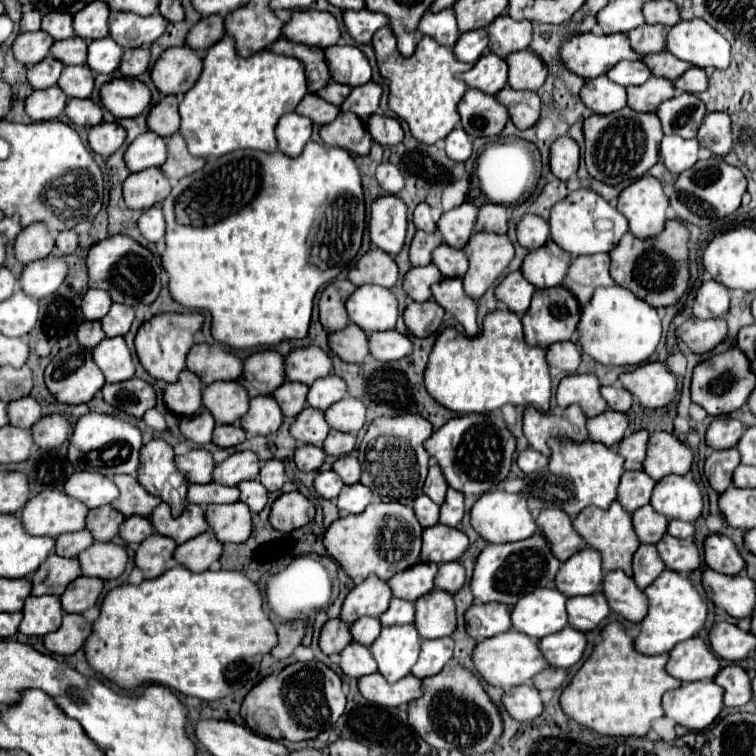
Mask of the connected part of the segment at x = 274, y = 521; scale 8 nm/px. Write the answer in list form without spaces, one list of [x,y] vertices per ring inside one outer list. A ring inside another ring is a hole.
[[[288,492],[274,500],[270,508],[270,524],[274,530],[292,532],[306,526],[314,518],[312,502],[300,492]]]

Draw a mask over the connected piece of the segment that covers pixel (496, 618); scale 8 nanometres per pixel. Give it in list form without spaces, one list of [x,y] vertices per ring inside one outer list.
[[[472,604],[464,618],[466,632],[476,642],[510,630],[510,608],[506,604]]]

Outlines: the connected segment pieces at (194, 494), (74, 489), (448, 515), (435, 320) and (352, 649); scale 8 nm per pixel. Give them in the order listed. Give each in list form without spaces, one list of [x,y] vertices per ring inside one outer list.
[[[216,482],[210,484],[190,484],[186,502],[188,504],[212,504],[212,502],[236,502],[238,500],[238,488],[228,488]]]
[[[96,472],[72,474],[64,484],[64,492],[70,498],[80,500],[88,508],[110,504],[118,496],[118,488],[112,484],[112,480],[106,476],[98,476]]]
[[[448,488],[446,500],[440,506],[440,524],[458,526],[462,516],[464,516],[464,496],[462,496],[462,492],[456,492],[454,488]]]
[[[434,300],[428,302],[410,302],[402,314],[404,324],[408,328],[410,334],[426,338],[430,334],[434,334],[444,318],[444,308],[440,304],[436,304]]]
[[[350,642],[340,652],[340,668],[350,678],[360,678],[360,676],[366,676],[366,674],[372,674],[378,670],[378,666],[374,664],[374,660],[370,656],[370,650],[356,642]]]

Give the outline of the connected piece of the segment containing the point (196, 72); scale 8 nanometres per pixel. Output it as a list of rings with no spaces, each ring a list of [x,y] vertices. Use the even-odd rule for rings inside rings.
[[[168,48],[152,66],[152,82],[158,92],[182,96],[188,92],[202,72],[202,60],[192,48]]]

